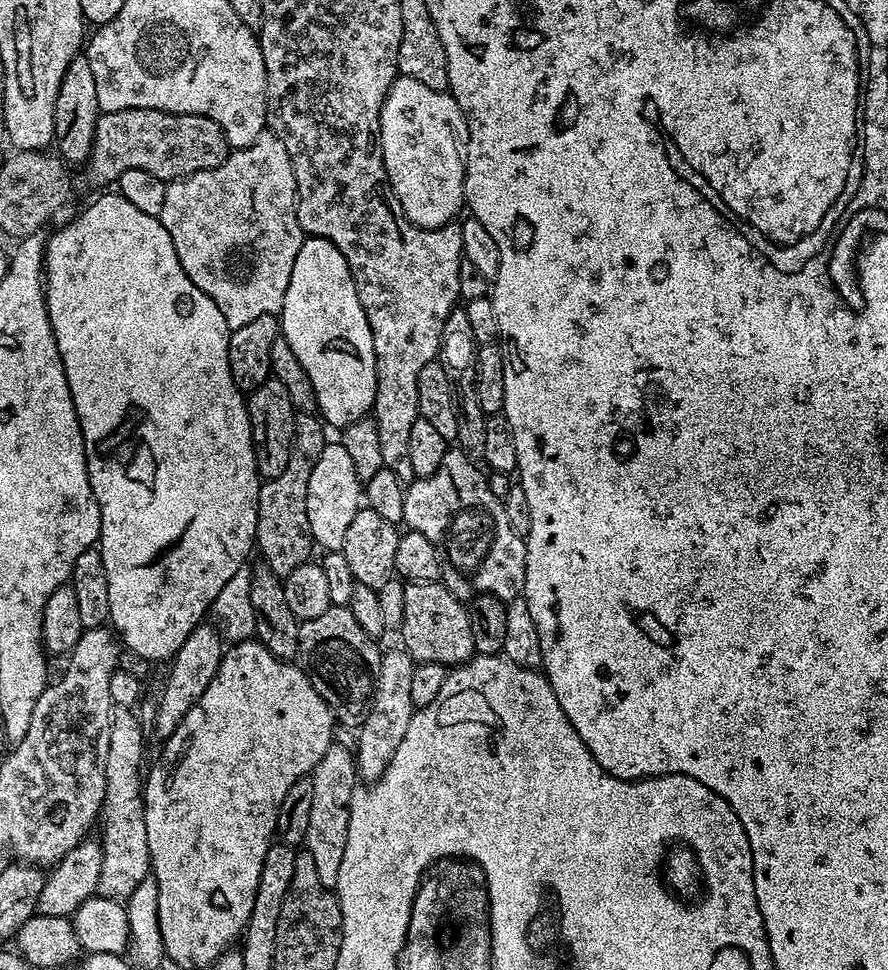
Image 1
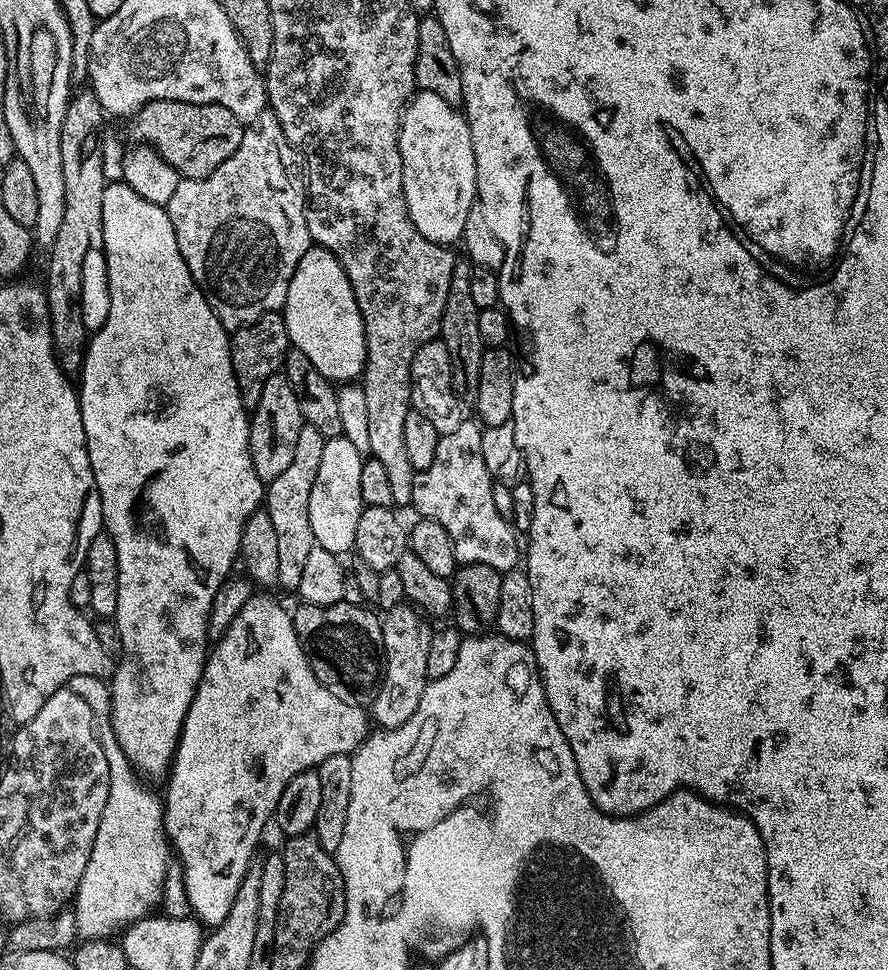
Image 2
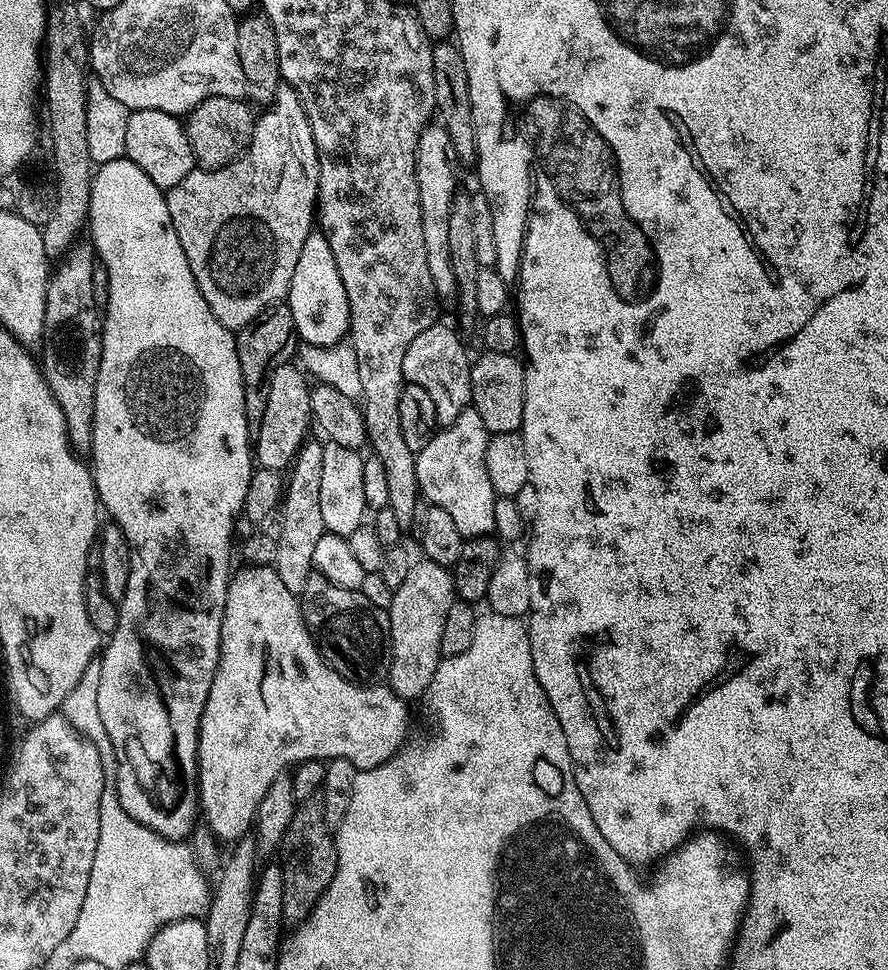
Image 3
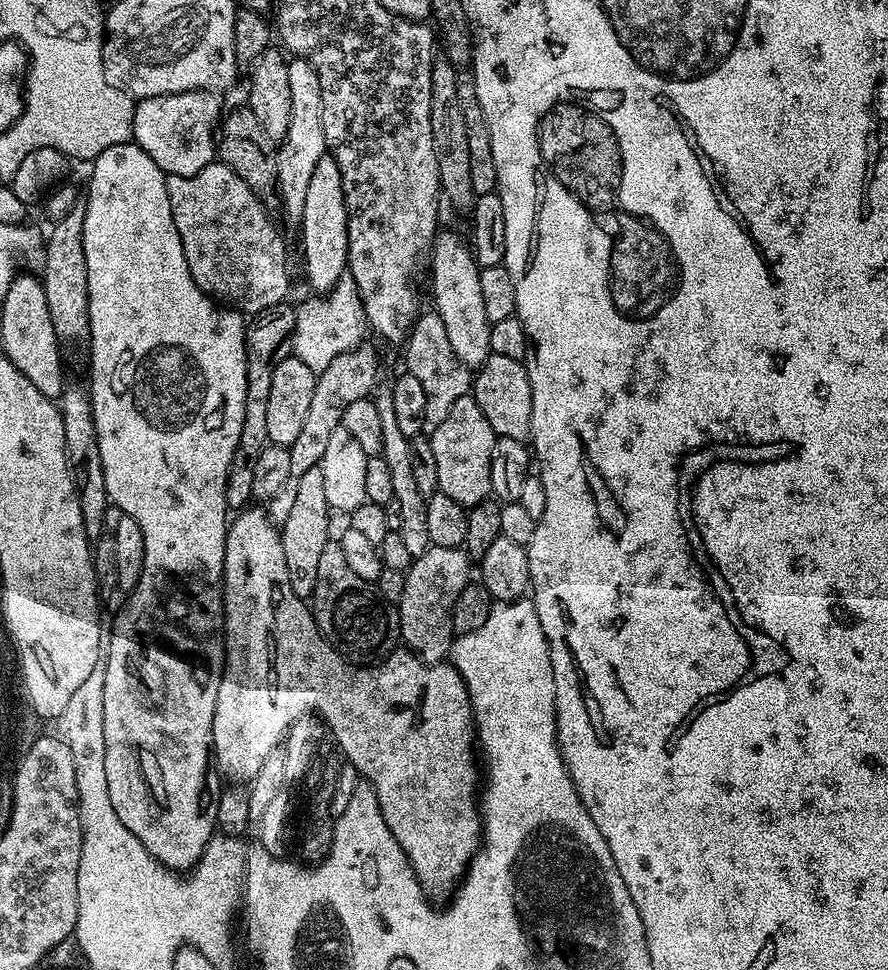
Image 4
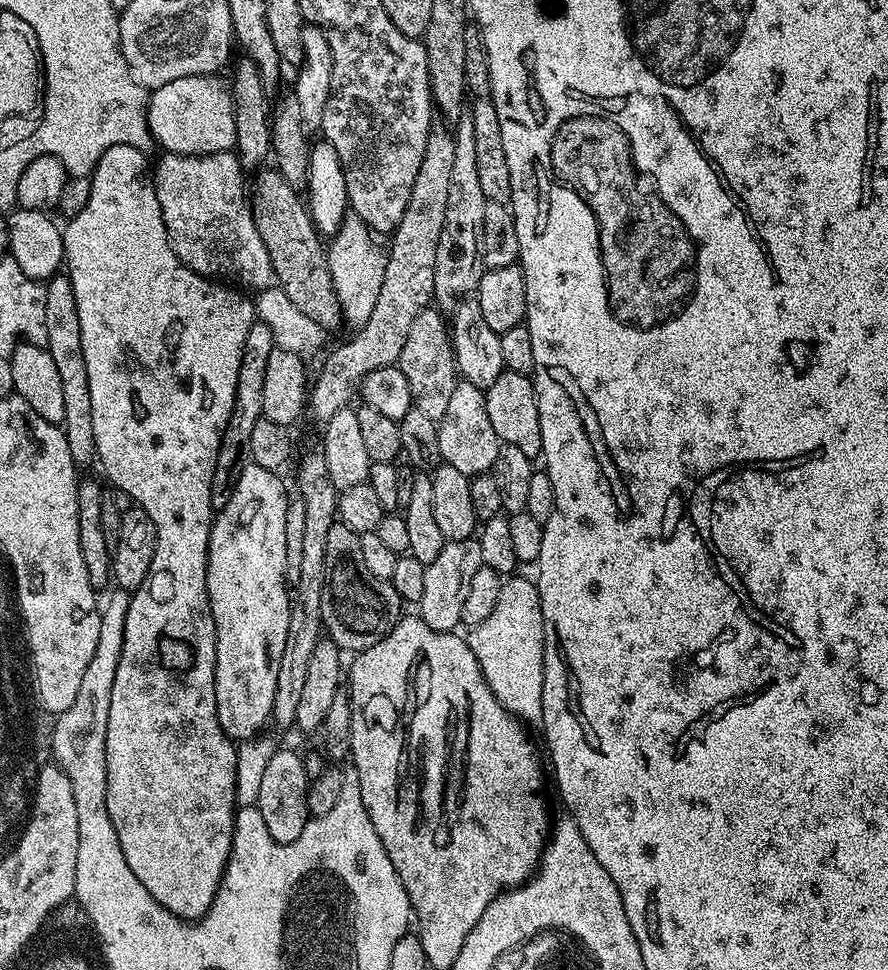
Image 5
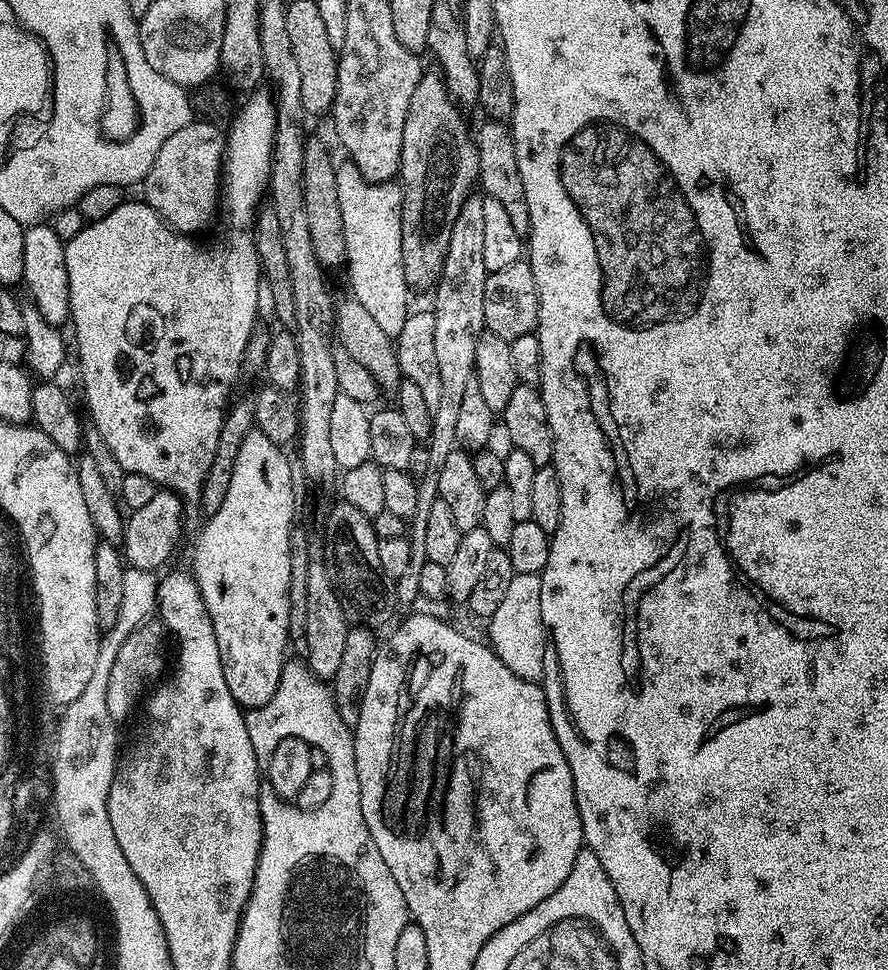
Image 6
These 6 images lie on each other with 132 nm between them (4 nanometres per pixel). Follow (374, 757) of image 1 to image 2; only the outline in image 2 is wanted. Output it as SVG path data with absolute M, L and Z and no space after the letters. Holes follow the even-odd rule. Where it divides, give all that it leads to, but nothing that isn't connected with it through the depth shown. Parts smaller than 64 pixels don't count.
M405 602L387 609L382 616L382 638L384 639L384 678L380 681L378 694L372 699L370 716L381 729L397 728L418 710L422 694L428 685L426 657L430 650L430 638L434 631L428 625L425 613L411 603Z

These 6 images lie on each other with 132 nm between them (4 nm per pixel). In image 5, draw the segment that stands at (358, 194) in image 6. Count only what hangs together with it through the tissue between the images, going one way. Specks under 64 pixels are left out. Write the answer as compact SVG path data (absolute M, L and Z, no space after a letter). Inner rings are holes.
M349 214L330 240L328 265L334 278L334 288L343 319L347 323L349 320L353 326L364 324L370 318L374 304L378 302L378 292L382 290L386 252L375 239L379 240L360 216Z

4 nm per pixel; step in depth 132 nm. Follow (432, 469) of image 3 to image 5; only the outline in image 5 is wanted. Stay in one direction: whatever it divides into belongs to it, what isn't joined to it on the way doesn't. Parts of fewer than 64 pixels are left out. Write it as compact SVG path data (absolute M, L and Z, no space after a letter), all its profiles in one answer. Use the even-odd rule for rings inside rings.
M457 379L454 395L450 398L450 406L446 406L446 414L438 422L438 450L443 463L454 466L469 478L480 476L483 472L492 472L496 466L500 439L494 434L494 425L486 418L485 389Z

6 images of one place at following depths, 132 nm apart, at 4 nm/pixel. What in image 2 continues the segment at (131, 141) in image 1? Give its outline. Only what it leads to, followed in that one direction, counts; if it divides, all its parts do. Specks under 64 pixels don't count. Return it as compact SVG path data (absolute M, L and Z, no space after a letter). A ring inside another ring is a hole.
M155 100L142 106L127 121L128 136L140 146L155 148L186 180L206 178L238 150L246 127L226 106Z

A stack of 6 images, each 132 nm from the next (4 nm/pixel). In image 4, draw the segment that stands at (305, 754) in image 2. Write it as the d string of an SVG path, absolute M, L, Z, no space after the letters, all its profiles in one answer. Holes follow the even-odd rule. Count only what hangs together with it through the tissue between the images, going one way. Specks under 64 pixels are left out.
M255 506L249 507L247 510L241 511L240 516L231 521L228 525L228 537L224 543L224 634L226 637L226 651L224 653L224 677L220 679L220 685L218 686L218 702L212 707L212 713L214 714L214 726L212 727L212 750L214 753L214 768L221 772L226 779L230 780L233 785L240 786L245 782L251 782L253 778L258 774L258 770L262 767L262 761L264 761L270 754L270 750L281 747L284 743L284 737L288 735L288 729L296 723L297 719L305 714L315 714L324 721L325 725L330 729L330 736L336 739L338 747L344 751L343 759L349 764L353 764L356 768L357 773L361 777L364 776L373 784L374 795L378 798L378 806L382 810L382 818L386 822L386 826L390 826L390 834L394 834L394 838L398 842L398 846L402 846L402 850L406 854L406 858L410 862L410 866L416 872L416 881L420 883L421 888L424 889L425 893L429 897L435 898L435 896L448 896L451 897L455 893L458 885L464 879L464 873L467 872L469 864L472 862L472 857L476 855L478 849L482 844L482 817L480 809L478 807L478 780L476 784L476 764L478 768L478 756L474 751L474 721L472 718L472 703L468 697L468 688L464 685L464 680L460 676L460 671L457 668L453 668L451 663L441 662L439 664L426 664L415 652L407 650L397 650L390 653L389 656L384 657L383 660L371 665L371 666L356 666L353 667L349 661L345 660L323 636L320 635L319 630L316 629L316 619L313 618L309 605L298 594L294 594L294 590L290 590L290 574L286 574L286 554L282 554L282 542L280 541L280 528L273 524L269 518L267 511L263 507L255 508Z

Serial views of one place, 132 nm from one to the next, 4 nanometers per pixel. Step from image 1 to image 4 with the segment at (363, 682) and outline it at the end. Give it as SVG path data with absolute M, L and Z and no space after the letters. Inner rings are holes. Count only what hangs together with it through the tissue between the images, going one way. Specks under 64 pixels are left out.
M329 542L326 550L322 550L310 611L320 635L353 665L371 666L397 651L400 640L397 605L385 600L373 581L358 578L358 574L350 570L339 543Z

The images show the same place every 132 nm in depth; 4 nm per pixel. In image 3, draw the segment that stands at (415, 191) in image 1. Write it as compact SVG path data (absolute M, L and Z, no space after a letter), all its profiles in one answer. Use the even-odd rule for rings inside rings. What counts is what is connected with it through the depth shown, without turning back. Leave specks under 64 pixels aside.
M429 123L418 138L416 177L422 210L422 238L426 238L426 266L430 266L430 278L434 278L436 294L441 301L456 296L454 269L450 266L448 250L451 206L458 191L456 168L458 169L458 164L453 157L452 143L446 130L439 123Z

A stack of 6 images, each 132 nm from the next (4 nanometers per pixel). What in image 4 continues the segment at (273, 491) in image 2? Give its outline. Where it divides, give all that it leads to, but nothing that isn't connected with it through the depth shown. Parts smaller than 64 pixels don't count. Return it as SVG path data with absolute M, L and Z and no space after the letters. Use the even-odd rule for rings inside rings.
M317 466L307 470L299 479L294 506L280 528L282 554L286 554L286 574L290 574L290 590L302 598L311 597L314 582L318 578L320 555L330 542L328 516L330 509L326 502L326 486L322 483L322 470Z

